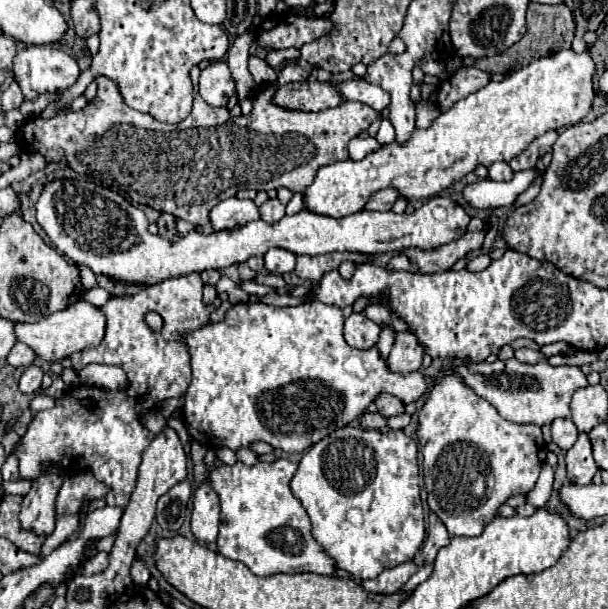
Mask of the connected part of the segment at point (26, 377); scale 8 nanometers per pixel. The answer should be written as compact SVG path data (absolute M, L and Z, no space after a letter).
M30 366L30 368L22 374L18 386L20 386L20 390L22 390L24 394L36 394L36 392L42 388L42 370L40 370L38 366Z

